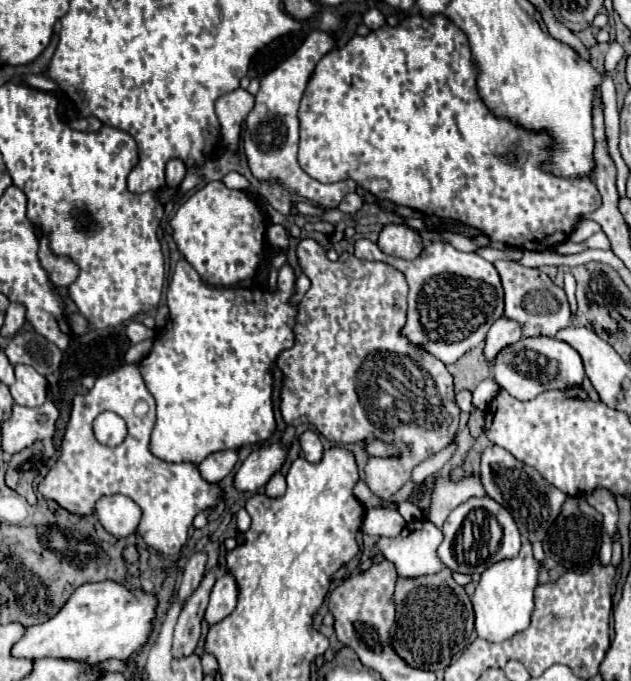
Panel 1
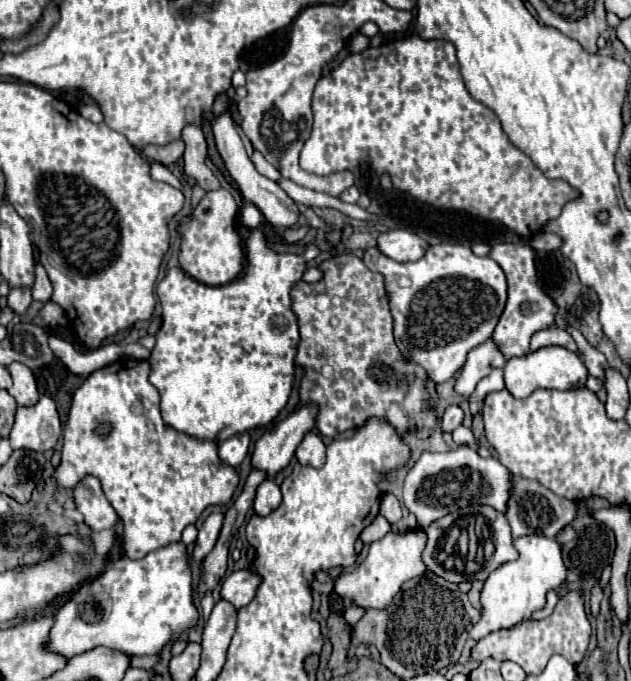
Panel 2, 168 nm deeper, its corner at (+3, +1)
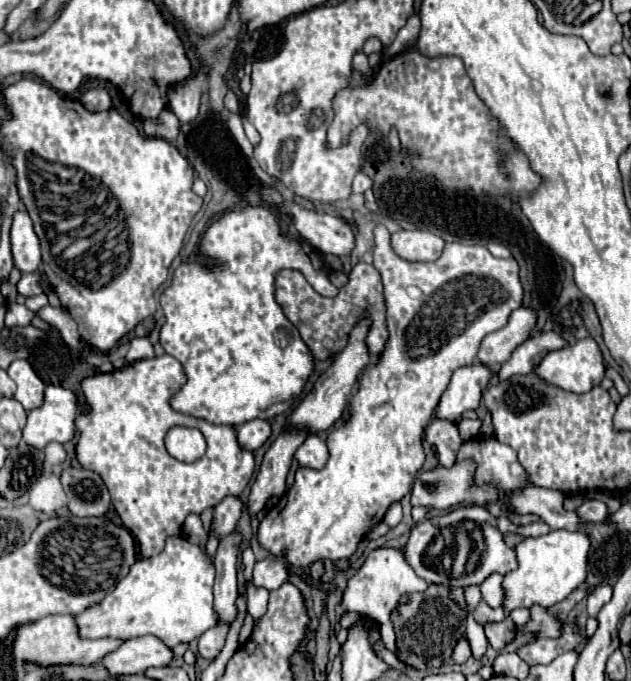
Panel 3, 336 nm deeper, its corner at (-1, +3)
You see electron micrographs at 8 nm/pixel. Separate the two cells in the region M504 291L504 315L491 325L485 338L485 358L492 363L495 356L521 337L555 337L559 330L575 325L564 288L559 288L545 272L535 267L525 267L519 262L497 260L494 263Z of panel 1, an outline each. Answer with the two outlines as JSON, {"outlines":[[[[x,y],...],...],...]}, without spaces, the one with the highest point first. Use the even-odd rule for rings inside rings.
{"outlines":[[[[497,260],[494,263],[497,273],[499,273],[504,291],[504,315],[508,319],[513,319],[519,323],[523,337],[550,336],[555,337],[559,330],[575,325],[575,316],[570,310],[564,288],[559,288],[545,272],[535,267],[525,267],[519,262],[508,260]]],[[[505,315],[501,316],[491,325],[485,338],[485,358],[492,363],[499,351],[510,347],[510,344],[518,343],[521,337],[523,337],[523,333],[519,323],[513,319],[508,319]]]]}

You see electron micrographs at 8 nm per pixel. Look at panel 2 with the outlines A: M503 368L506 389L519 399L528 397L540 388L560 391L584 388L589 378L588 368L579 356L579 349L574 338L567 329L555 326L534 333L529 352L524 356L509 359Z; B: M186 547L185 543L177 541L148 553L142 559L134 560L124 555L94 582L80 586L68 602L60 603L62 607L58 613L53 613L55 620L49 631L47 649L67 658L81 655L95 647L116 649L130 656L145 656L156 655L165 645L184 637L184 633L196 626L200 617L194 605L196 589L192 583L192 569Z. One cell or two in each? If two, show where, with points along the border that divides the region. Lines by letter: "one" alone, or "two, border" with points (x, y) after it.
A: two, border (529, 352), (542, 346), (550, 345), (559, 345), (578, 352)
B: one

